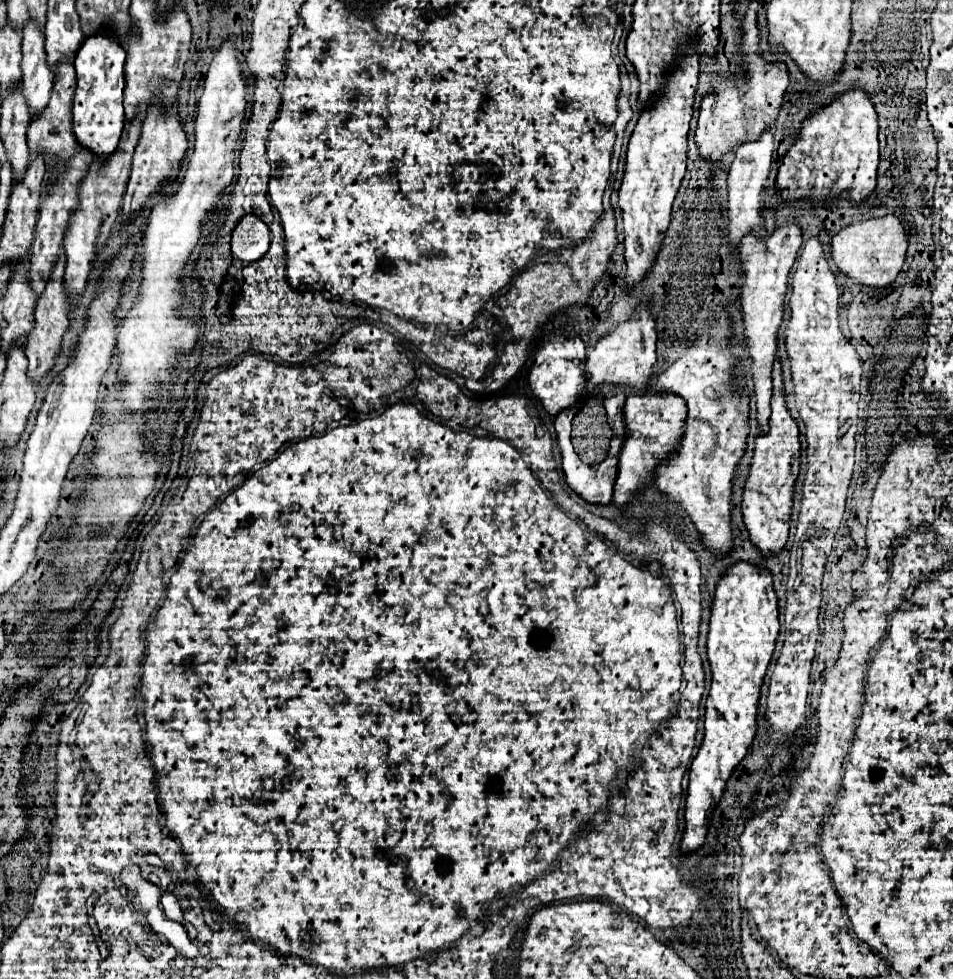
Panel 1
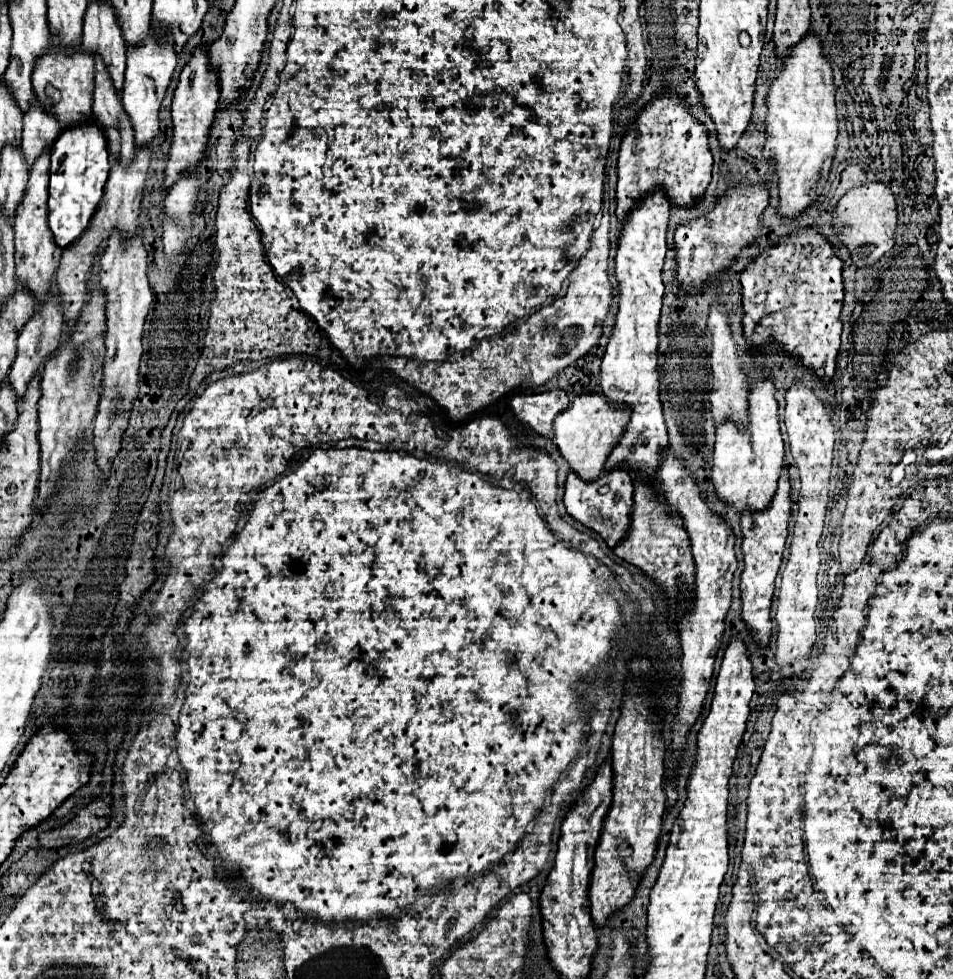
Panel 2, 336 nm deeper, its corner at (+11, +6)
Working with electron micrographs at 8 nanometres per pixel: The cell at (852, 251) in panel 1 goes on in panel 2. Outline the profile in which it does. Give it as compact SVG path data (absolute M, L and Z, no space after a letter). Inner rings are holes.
M869 183L869 185L861 185L861 187L847 191L841 197L841 201L837 203L835 215L843 215L849 219L849 223L843 225L843 231L847 231L845 245L849 247L851 257L857 267L877 263L895 245L897 205L895 205L895 197L887 185Z

